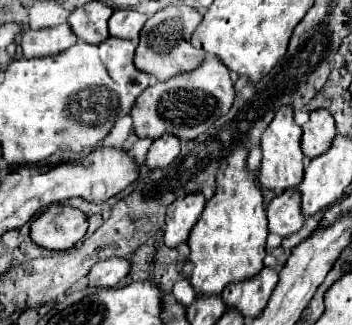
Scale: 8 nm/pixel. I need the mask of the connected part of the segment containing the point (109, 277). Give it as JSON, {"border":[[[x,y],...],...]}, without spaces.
{"border":[[[109,258],[103,262],[97,262],[89,274],[89,288],[113,288],[117,286],[129,272],[129,260],[125,258]]]}

